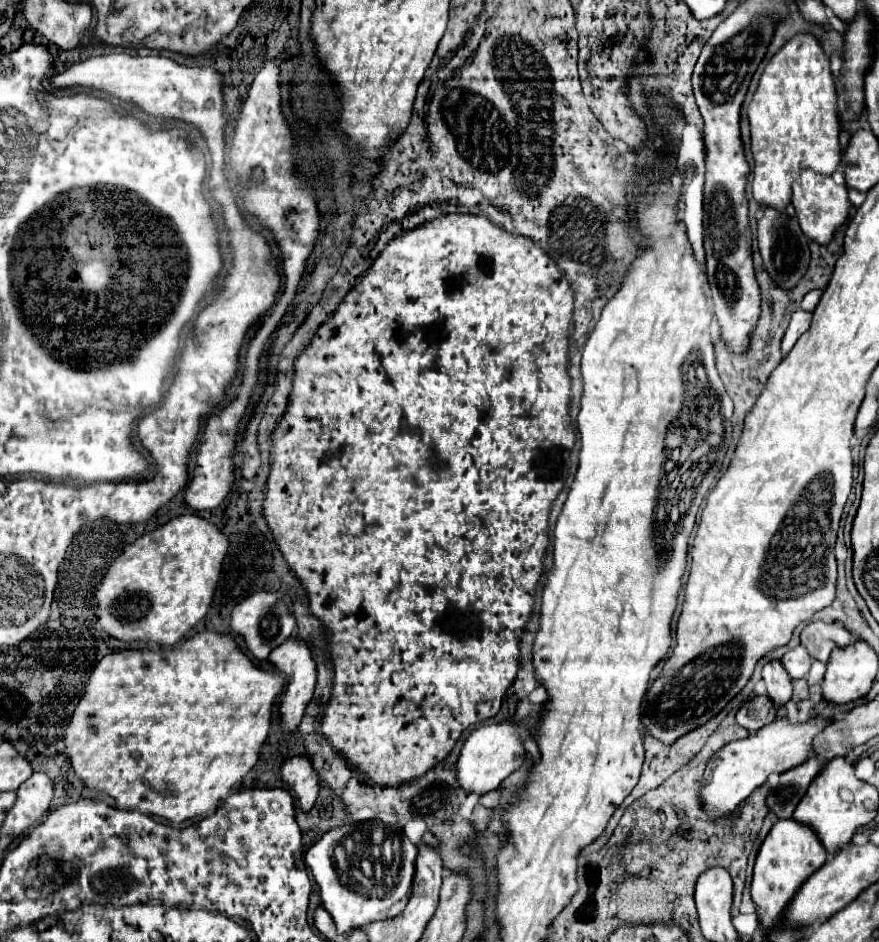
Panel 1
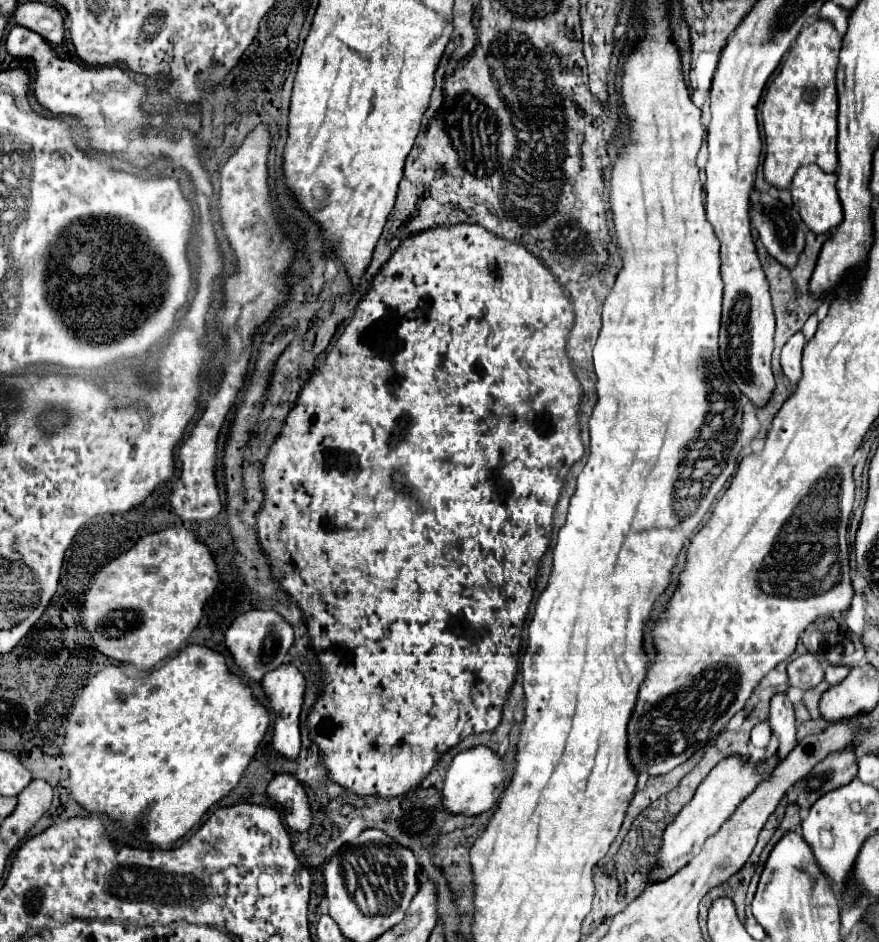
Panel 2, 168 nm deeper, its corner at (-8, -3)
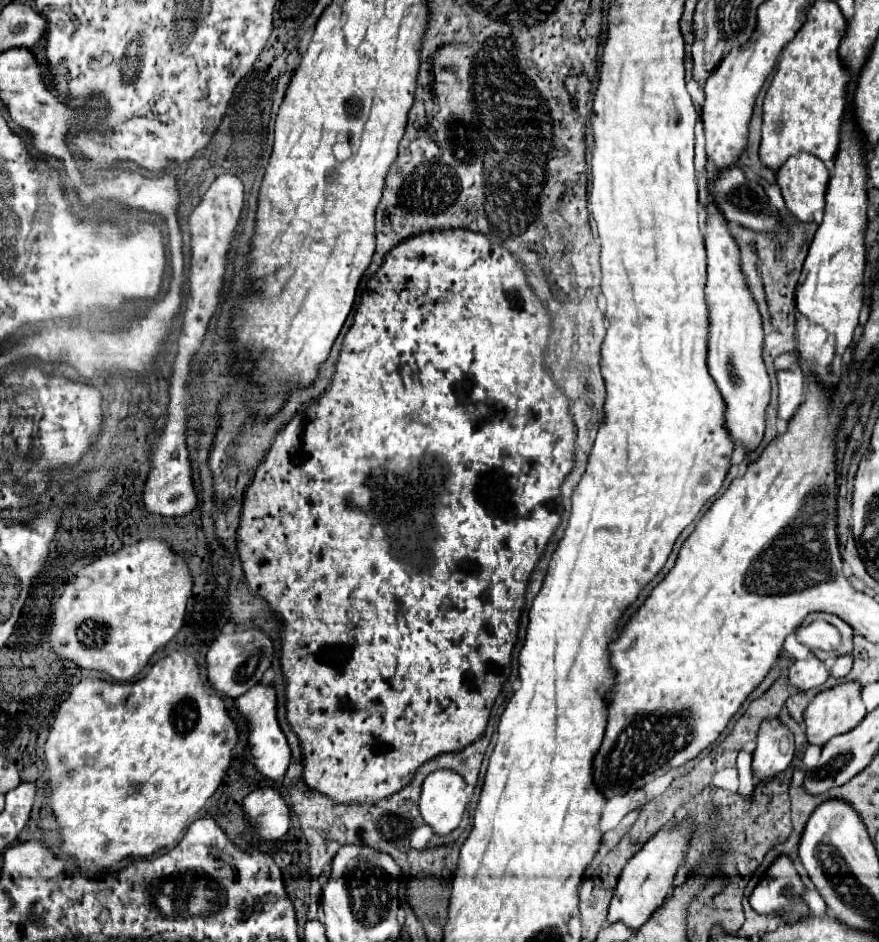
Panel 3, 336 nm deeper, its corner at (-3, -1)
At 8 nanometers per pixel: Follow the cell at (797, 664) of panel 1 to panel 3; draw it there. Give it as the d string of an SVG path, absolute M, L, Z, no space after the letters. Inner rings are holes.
M808 654L804 660L796 660L790 666L790 682L800 690L810 690L816 686L822 686L828 680L830 672L824 666L822 660L818 660L814 654Z

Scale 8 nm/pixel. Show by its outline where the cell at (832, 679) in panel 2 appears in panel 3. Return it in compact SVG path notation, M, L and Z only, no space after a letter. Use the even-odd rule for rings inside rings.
M852 654L838 656L838 658L832 662L832 666L830 666L830 674L832 674L834 678L844 678L844 676L852 670L852 662L854 662Z

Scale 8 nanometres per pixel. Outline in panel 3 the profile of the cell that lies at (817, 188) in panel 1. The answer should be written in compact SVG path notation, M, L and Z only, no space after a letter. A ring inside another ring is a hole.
M800 152L798 156L788 158L784 162L784 166L780 166L780 170L776 172L776 184L782 190L786 208L802 222L812 222L814 212L824 210L824 196L826 196L828 180L830 180L830 174L828 174L824 162L808 152Z

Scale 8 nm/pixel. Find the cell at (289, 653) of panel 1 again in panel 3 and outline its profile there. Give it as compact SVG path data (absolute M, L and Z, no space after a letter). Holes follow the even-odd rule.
M256 684L252 690L248 690L246 694L242 694L240 698L236 698L234 702L234 708L246 718L248 722L248 746L250 746L250 756L254 758L254 768L268 780L272 782L278 782L284 774L286 774L286 768L290 764L290 748L288 748L288 742L278 726L278 720L276 720L276 694L270 686L262 686L262 684Z

